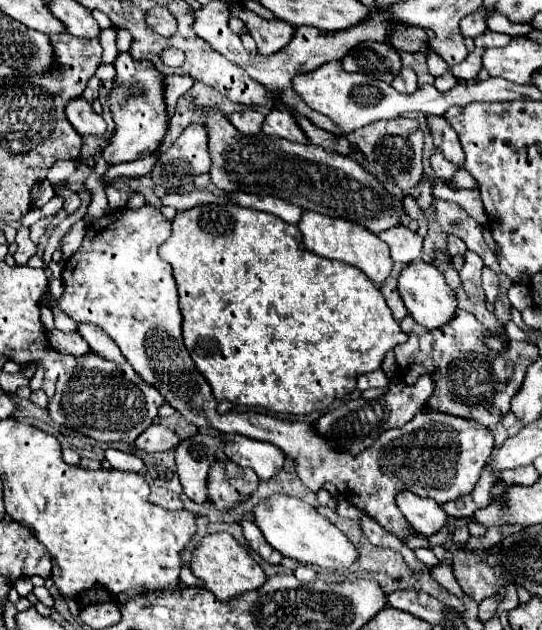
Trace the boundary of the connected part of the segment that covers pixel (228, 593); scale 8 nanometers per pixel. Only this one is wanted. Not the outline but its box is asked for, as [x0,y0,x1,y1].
[190,531,266,601]

